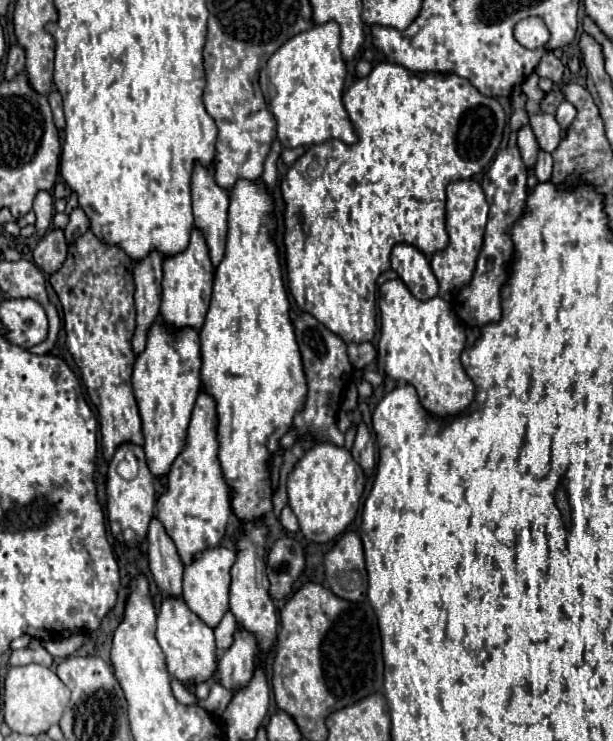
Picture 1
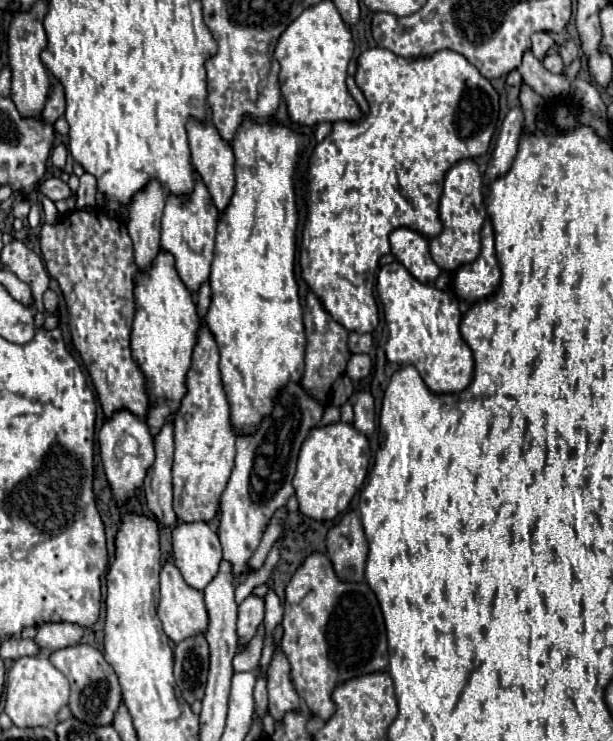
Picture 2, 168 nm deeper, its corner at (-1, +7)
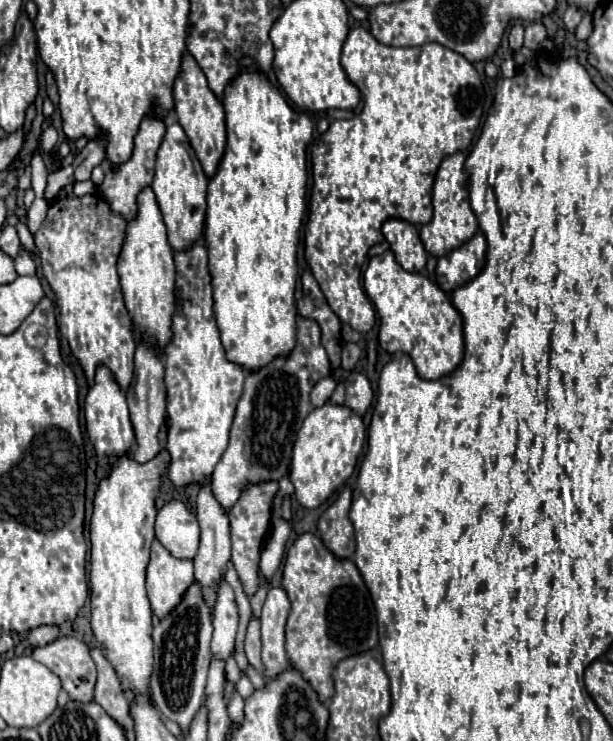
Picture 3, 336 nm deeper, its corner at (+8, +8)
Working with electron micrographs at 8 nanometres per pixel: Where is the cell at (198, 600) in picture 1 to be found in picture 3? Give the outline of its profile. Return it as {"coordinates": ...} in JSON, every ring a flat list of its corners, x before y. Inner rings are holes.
{"coordinates":[[180,501,166,503,156,515,156,539,176,555,176,559,194,559,200,543,196,517]]}

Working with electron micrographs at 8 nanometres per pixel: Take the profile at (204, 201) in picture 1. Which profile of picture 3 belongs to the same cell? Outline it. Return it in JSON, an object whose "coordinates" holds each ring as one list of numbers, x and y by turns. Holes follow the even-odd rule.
{"coordinates":[[184,55,182,71,174,83,174,111,178,117,178,123,182,125,186,137,190,139,190,145,210,179,216,175,216,163,224,157,224,147,226,147,226,125,224,125,224,107,222,103,214,97,214,93,208,89,206,77,192,59,192,55]]}

